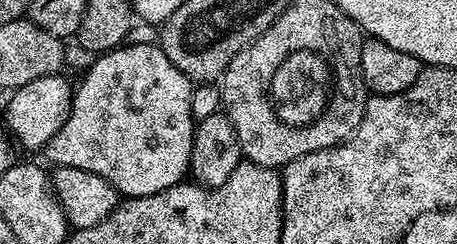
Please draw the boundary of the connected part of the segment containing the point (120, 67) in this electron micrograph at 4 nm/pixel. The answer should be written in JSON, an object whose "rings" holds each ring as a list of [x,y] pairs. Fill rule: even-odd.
{"rings":[[[155,43],[130,44],[113,48],[95,57],[88,73],[75,85],[72,108],[64,124],[46,145],[46,153],[53,165],[77,168],[106,178],[125,197],[158,194],[170,186],[181,183],[189,175],[190,150],[194,121],[190,98],[194,87],[164,51]]]}

